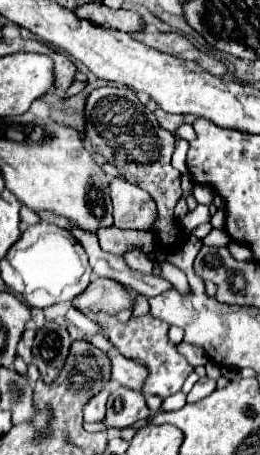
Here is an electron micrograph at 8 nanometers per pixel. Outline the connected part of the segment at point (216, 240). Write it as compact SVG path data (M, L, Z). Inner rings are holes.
M213 228L210 231L208 237L202 239L203 245L207 246L224 247L227 246L229 242L230 242L230 237L227 235L227 233L223 230L219 230L216 228Z

